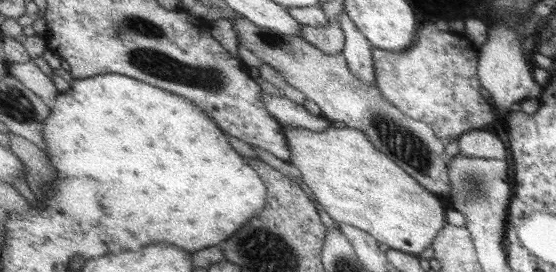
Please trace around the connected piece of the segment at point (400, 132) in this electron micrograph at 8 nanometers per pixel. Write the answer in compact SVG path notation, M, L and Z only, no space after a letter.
M243 16L233 24L241 45L270 67L276 68L291 86L317 104L321 116L332 122L343 122L345 127L363 131L374 142L375 148L402 166L423 187L440 197L449 196L451 174L449 161L445 159L446 141L438 136L430 124L415 120L399 110L386 98L378 85L368 85L360 81L350 69L343 51L337 55L327 54L301 35L284 36L253 24Z

